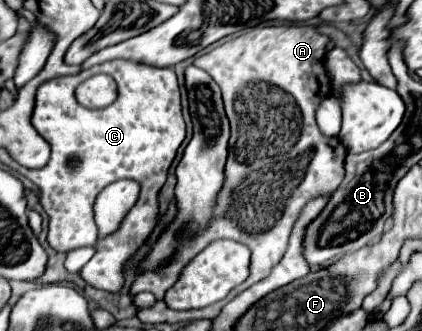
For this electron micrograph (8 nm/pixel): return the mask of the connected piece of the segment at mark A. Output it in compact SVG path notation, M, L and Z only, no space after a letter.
M265 26L255 28L247 34L241 34L211 52L199 56L193 64L205 72L219 84L225 102L225 114L231 122L231 140L229 140L229 158L225 166L225 186L217 198L217 206L213 212L213 224L209 224L201 234L185 240L183 236L181 246L173 262L163 268L161 272L145 272L139 276L129 290L151 292L157 300L163 300L165 292L179 280L181 270L213 240L231 238L237 240L251 250L251 276L237 286L237 292L247 290L249 286L267 278L273 266L283 258L287 250L287 242L293 230L295 220L299 218L301 208L317 198L319 194L333 194L337 186L343 182L345 176L345 154L347 148L337 138L327 138L321 134L315 122L315 110L324 97L331 94L331 81L325 70L323 60L327 52L329 38L319 34L313 26Z

